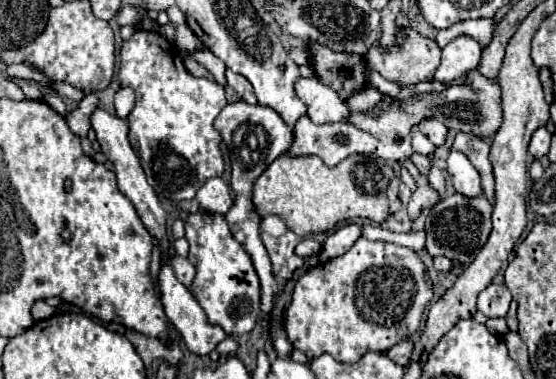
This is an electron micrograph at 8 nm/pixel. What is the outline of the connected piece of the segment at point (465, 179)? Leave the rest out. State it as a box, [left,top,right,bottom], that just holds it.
[447,150,481,196]

